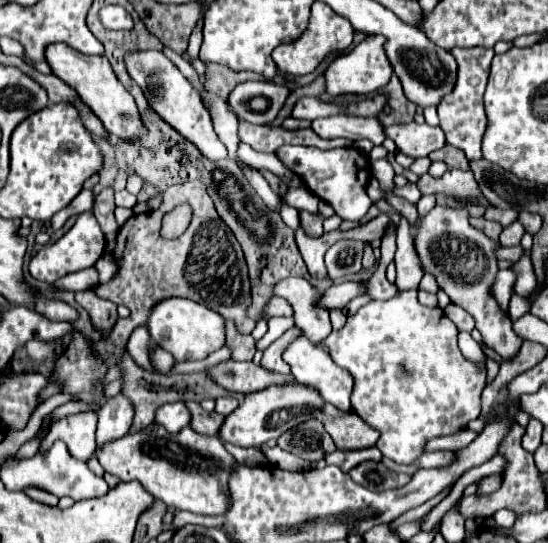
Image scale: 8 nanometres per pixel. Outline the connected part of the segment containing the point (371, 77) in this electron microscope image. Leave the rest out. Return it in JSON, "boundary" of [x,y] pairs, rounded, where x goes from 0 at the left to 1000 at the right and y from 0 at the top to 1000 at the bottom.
{"boundary":[[[670,66],[637,99],[615,103],[593,129],[593,166],[604,177],[619,177],[619,173],[673,173],[699,162],[717,136],[699,81],[703,81],[699,66]]]}

